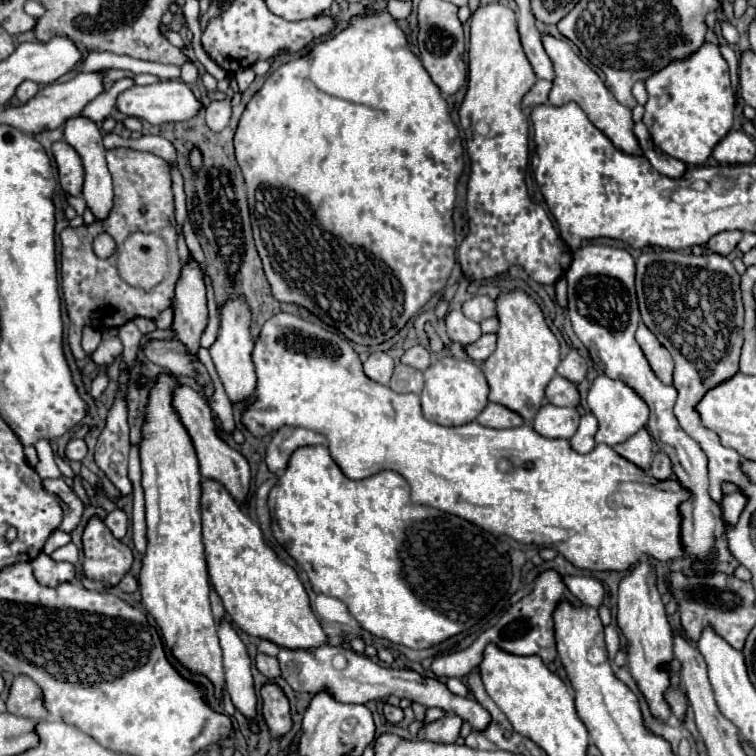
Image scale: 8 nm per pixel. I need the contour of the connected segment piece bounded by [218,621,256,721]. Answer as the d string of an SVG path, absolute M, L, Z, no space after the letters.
M222 621L218 625L218 637L220 637L222 655L224 655L228 695L234 707L252 721L256 713L256 693L252 687L250 657L246 653L246 647L228 621Z

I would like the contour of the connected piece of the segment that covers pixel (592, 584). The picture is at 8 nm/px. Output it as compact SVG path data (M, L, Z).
M564 577L568 589L584 603L590 607L600 609L602 601L604 601L604 587L600 581L596 581L594 577Z

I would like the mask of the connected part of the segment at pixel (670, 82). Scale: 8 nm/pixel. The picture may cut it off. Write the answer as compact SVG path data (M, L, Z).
M704 43L692 57L668 63L644 83L648 101L644 105L646 113L642 121L646 123L652 141L664 153L686 165L702 165L734 123L734 91L728 63L718 45Z

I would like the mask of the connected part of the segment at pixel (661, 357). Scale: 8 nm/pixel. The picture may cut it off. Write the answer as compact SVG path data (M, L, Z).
M640 323L636 331L636 341L642 347L652 371L664 385L672 385L672 371L674 371L674 361L668 353L668 349L648 331L644 323Z

